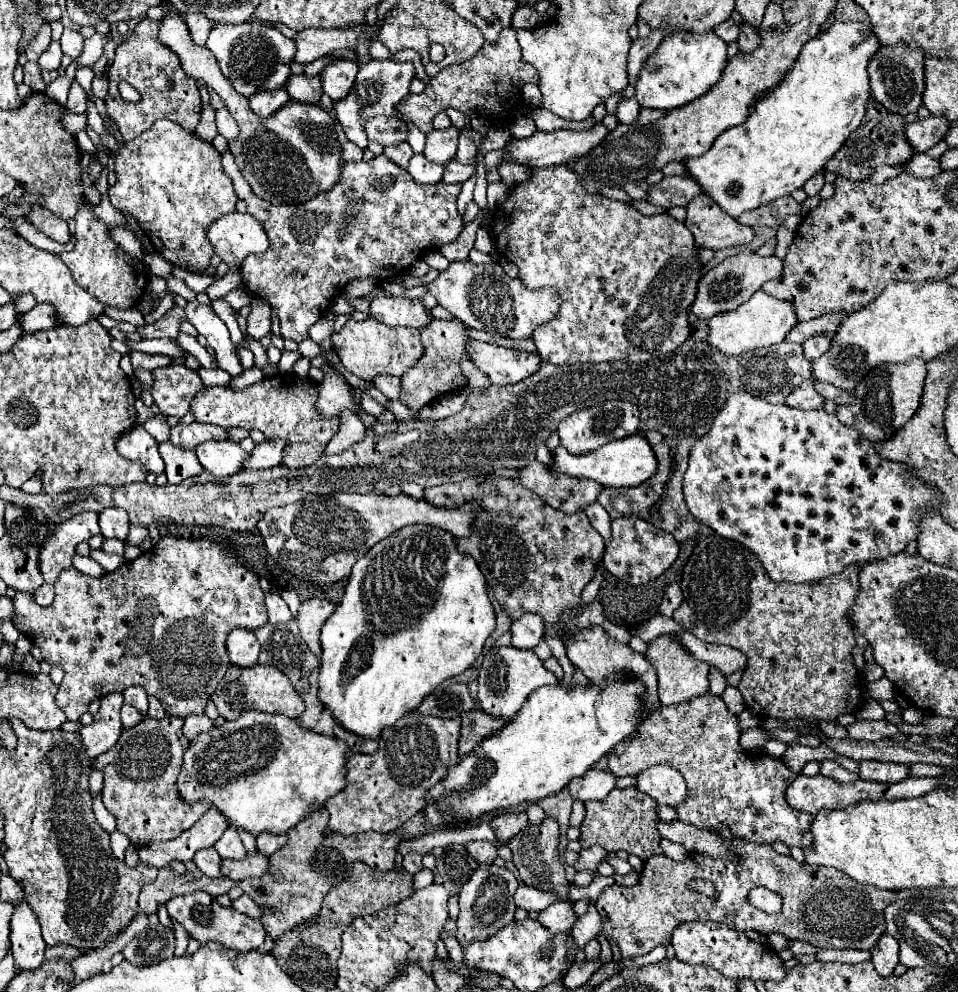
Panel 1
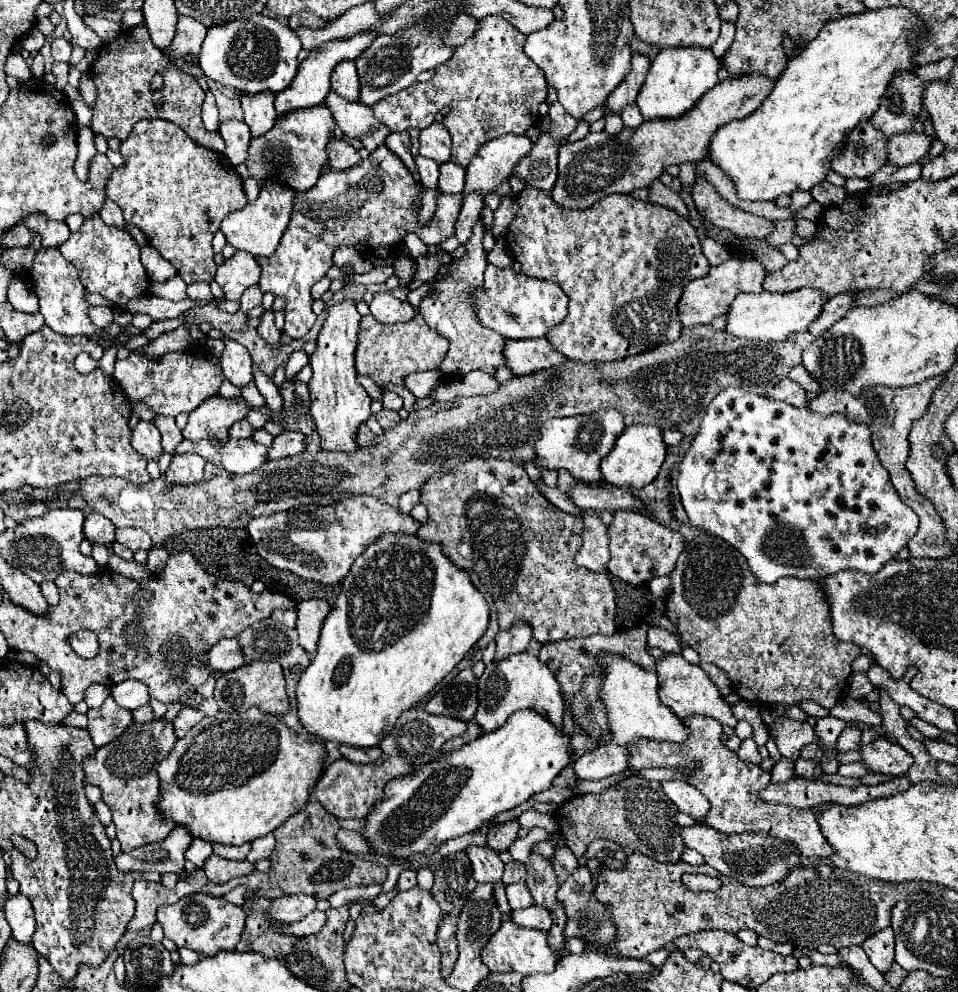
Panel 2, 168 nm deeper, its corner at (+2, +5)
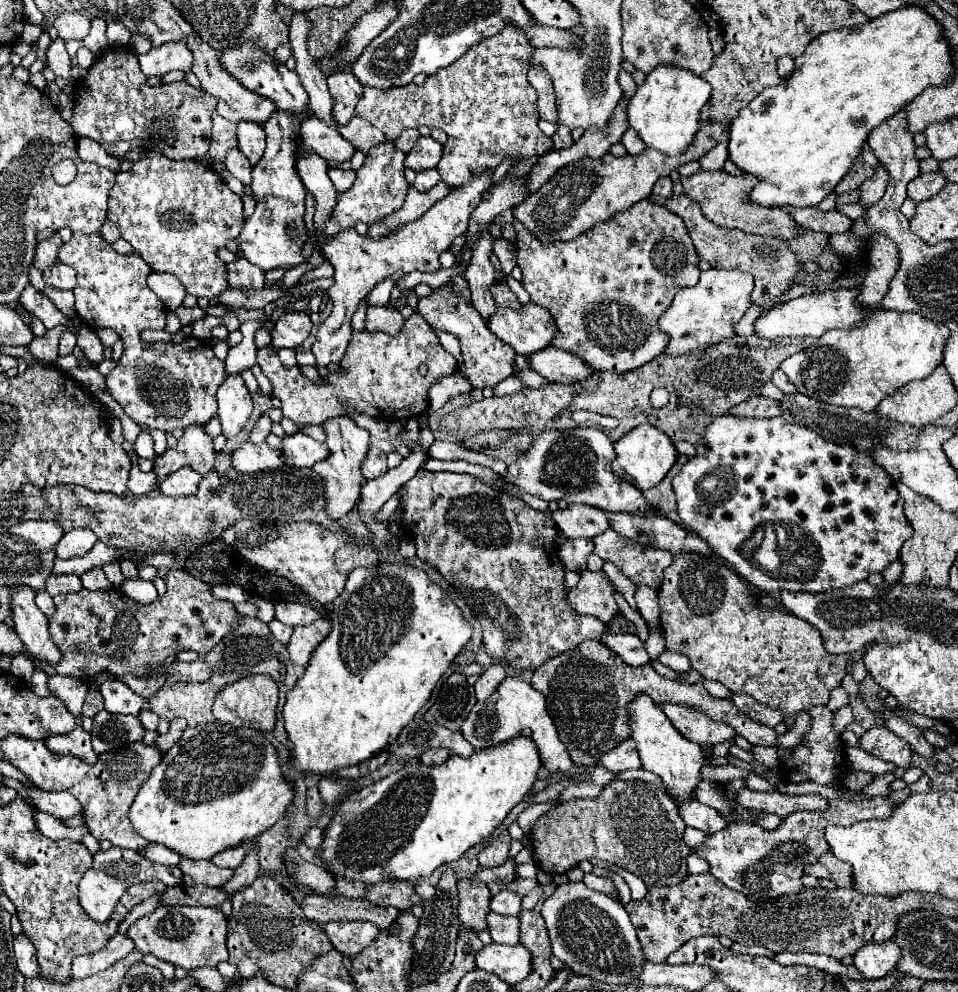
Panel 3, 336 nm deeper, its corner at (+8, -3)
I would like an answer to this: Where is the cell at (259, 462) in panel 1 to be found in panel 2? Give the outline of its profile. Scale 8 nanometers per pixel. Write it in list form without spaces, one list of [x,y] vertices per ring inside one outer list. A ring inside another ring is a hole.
[[[282,431],[274,437],[270,449],[268,449],[268,461],[282,459],[288,455],[296,455],[304,451],[304,435],[296,431]]]

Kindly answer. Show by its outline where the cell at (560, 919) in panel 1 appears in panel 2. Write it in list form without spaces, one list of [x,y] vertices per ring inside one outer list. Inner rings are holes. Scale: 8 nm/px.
[[[528,907],[520,911],[512,911],[512,921],[522,925],[522,927],[534,927],[534,929],[544,929],[548,931],[554,925],[554,919],[546,907]]]

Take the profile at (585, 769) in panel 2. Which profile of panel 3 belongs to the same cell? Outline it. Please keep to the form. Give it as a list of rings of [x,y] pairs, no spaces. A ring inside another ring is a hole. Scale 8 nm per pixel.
[[[626,739],[620,745],[616,745],[612,751],[602,755],[600,765],[610,769],[610,771],[616,771],[616,773],[626,771],[626,769],[638,769],[640,767],[640,755],[638,755],[632,739]]]

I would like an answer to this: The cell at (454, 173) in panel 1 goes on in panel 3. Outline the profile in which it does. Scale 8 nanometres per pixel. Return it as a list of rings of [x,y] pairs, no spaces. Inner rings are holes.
[[[438,183],[436,187],[432,187],[426,193],[420,193],[414,187],[410,187],[404,205],[396,213],[384,217],[380,223],[372,223],[372,227],[368,227],[368,237],[382,239],[382,237],[398,231],[406,223],[420,219],[436,201],[440,201],[444,195],[448,195],[448,191],[450,191],[450,187],[444,183]]]

